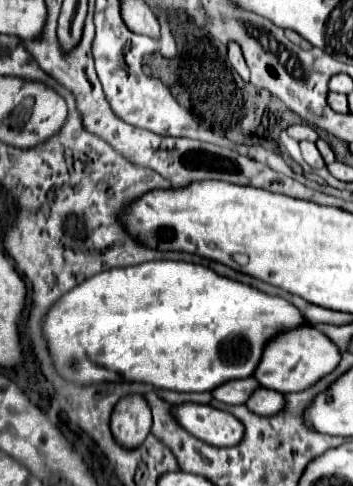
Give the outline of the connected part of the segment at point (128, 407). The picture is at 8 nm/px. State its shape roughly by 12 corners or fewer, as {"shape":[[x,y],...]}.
{"shape":[[125,396],[113,410],[119,446],[139,448],[151,430],[143,396]]}

